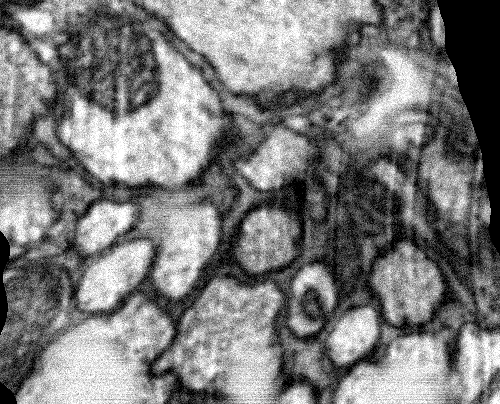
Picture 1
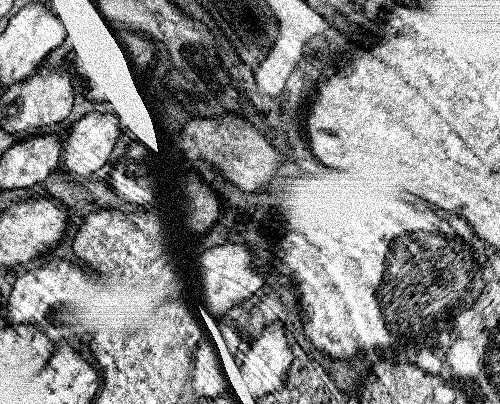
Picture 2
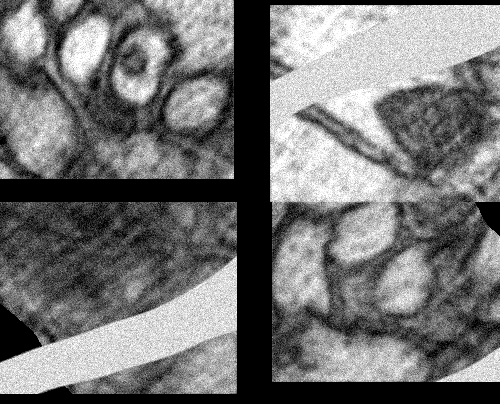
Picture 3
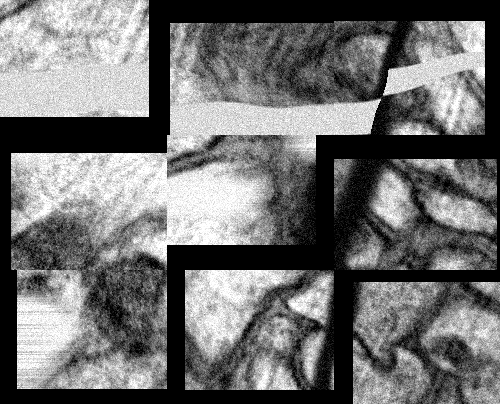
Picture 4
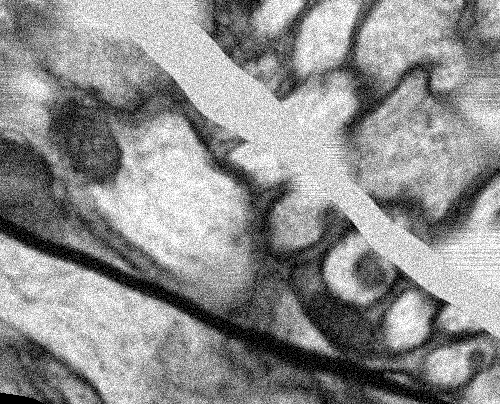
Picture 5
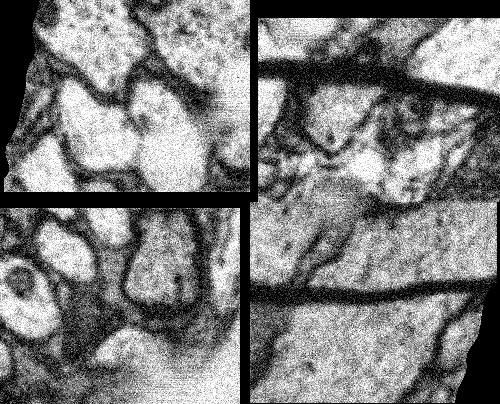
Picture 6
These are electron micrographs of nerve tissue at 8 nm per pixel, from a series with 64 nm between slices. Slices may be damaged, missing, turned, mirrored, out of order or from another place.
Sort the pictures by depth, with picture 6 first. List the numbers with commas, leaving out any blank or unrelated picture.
6, 5, 4, 3, 2, 1

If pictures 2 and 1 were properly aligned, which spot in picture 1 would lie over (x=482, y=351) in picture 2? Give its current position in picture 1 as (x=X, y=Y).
(x=48, y=6)

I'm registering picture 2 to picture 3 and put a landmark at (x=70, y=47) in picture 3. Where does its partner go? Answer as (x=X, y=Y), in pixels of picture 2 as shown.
(x=79, y=135)

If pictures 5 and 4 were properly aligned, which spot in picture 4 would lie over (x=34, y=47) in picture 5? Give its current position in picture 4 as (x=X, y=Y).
(x=67, y=377)

